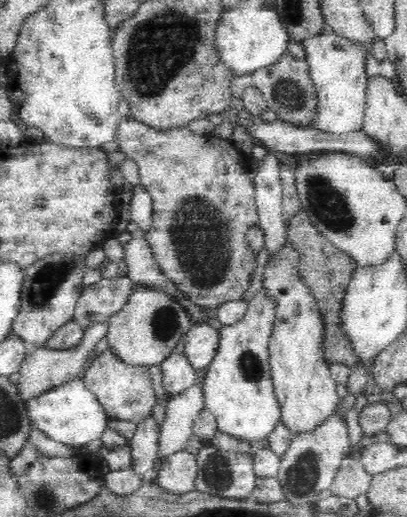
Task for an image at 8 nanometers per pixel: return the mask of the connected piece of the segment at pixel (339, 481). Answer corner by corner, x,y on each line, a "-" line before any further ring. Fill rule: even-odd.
348,456
328,488
333,496
356,499
360,494
368,493
373,477
358,456

